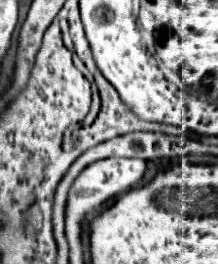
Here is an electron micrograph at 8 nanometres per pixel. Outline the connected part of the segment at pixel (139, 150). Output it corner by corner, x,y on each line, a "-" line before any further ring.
128,133
120,135
118,139
112,139
112,143
100,143
92,147
88,153
80,155
76,163
68,169
68,175
60,181
60,187
56,191
56,199
60,199
62,191
70,191
72,181
82,173
82,169
88,167
94,161
100,161
104,157
142,157
146,161
156,157
170,157
170,143
198,143
186,137
170,137
162,133

